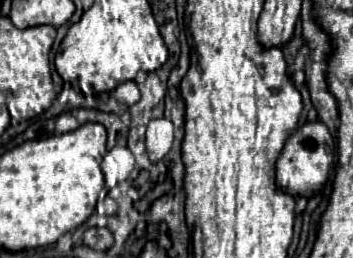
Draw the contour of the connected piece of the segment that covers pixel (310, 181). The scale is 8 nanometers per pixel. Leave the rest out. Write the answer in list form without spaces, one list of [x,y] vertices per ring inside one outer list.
[[[308,121],[290,135],[282,155],[278,157],[276,163],[278,185],[284,191],[290,191],[292,195],[312,195],[326,183],[332,161],[334,161],[334,141],[328,127],[322,121]]]

